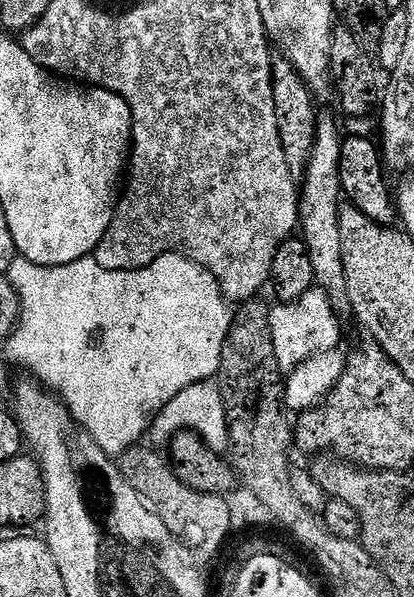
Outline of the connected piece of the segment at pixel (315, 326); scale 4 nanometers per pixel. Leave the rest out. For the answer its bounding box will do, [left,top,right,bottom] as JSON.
[269,290,342,372]

